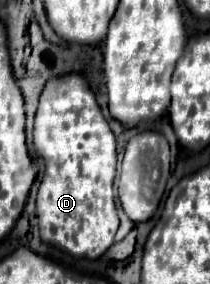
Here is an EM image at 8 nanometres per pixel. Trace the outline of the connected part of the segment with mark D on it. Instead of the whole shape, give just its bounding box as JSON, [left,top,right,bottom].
[33,72,119,258]

